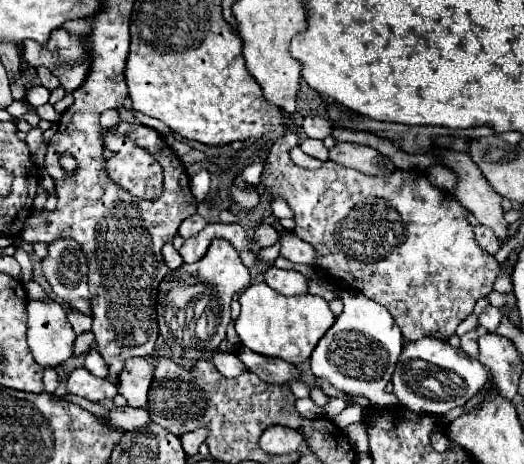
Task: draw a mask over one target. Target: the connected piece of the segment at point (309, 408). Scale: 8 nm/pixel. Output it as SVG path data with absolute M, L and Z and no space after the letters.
M301 398L295 402L295 410L303 416L303 418L321 418L323 416L323 408L317 408L309 398Z

